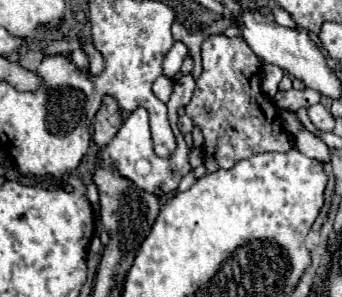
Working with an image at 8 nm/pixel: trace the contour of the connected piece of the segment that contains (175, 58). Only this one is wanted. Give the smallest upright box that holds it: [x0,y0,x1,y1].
[164,42,188,78]

